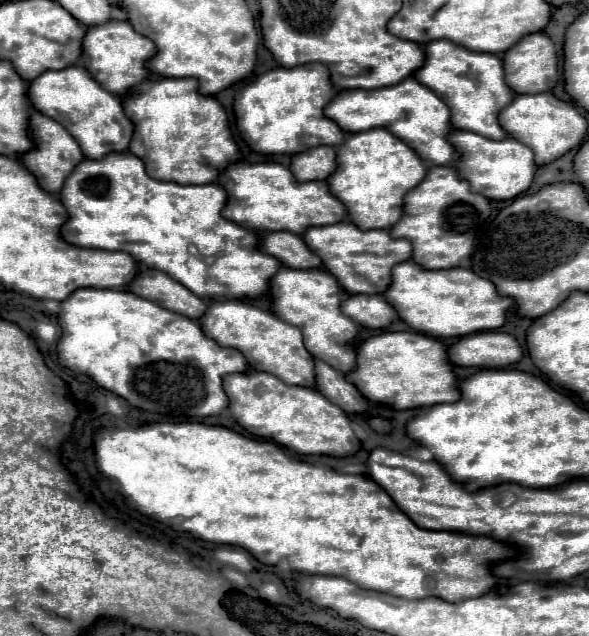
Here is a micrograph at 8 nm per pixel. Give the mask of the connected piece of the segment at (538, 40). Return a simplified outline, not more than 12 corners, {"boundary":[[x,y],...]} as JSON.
{"boundary":[[543,32],[503,52],[505,82],[515,94],[557,84],[555,46]]}

